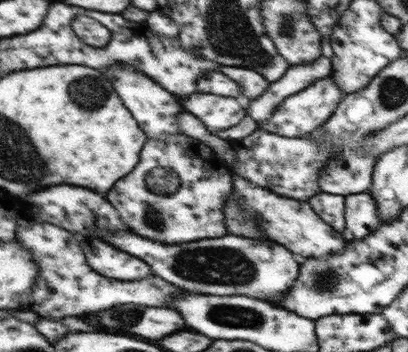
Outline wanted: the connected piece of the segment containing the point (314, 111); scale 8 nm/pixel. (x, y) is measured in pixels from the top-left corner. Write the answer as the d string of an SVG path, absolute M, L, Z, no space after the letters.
M332 74L322 77L298 94L286 97L281 105L274 109L272 116L268 117L265 125L260 125L260 129L266 129L269 133L275 133L281 137L303 138L311 132L315 132L333 115L343 97L345 95L337 87Z

